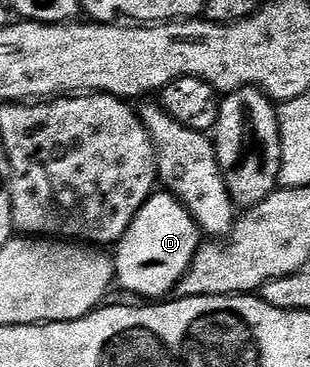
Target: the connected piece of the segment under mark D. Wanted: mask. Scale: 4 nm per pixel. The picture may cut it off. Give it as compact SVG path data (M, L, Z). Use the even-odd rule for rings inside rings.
M166 190L156 191L144 202L141 210L137 210L129 230L125 230L119 243L114 245L113 259L118 287L123 287L125 291L132 292L135 296L147 296L143 298L151 302L170 297L178 289L181 278L189 270L200 243L199 227L196 226L195 220L184 204Z

